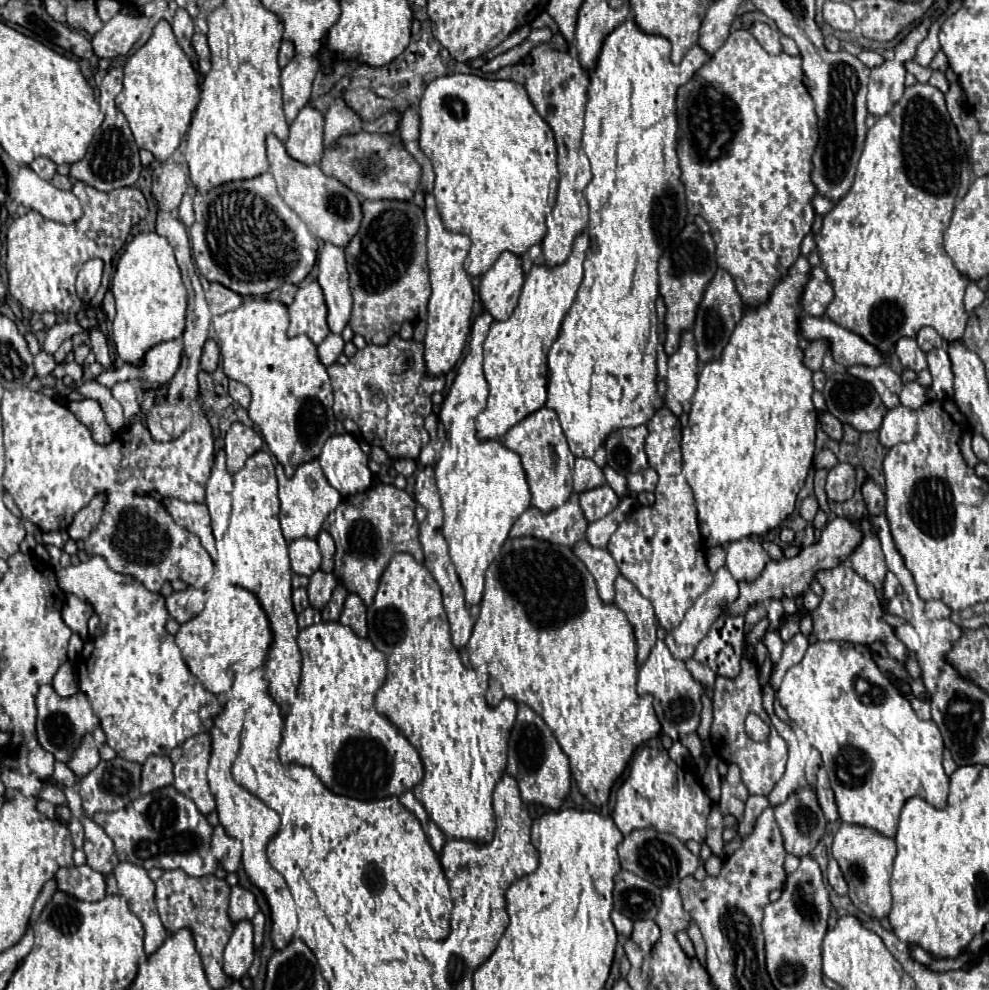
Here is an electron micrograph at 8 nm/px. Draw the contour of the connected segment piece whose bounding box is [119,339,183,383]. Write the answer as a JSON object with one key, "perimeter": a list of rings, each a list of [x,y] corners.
{"perimeter":[[[173,339],[149,349],[141,367],[125,363],[119,369],[125,369],[129,379],[147,379],[155,383],[167,383],[179,369],[181,357],[183,357],[183,341]]]}

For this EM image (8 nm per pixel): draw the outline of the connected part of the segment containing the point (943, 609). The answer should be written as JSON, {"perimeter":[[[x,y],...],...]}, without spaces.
{"perimeter":[[[927,601],[925,603],[925,615],[929,619],[945,619],[945,617],[949,617],[949,613],[951,613],[951,609],[941,601]]]}

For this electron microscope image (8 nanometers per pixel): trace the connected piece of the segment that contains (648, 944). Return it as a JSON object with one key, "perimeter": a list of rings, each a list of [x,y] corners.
{"perimeter":[[[635,921],[633,923],[633,931],[631,931],[631,939],[641,945],[643,953],[649,955],[653,943],[659,939],[659,927],[653,921]]]}

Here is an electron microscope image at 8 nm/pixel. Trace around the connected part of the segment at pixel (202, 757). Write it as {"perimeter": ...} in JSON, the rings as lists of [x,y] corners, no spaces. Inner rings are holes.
{"perimeter":[[[199,733],[183,743],[183,757],[175,765],[173,787],[189,797],[203,815],[215,811],[215,799],[207,783],[207,763],[211,755],[209,733]]]}

